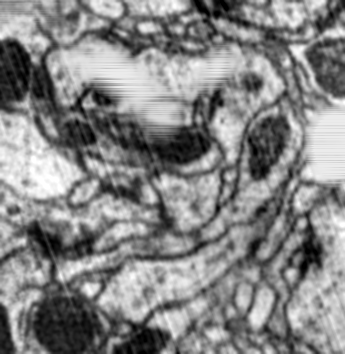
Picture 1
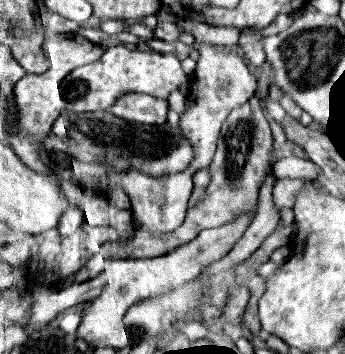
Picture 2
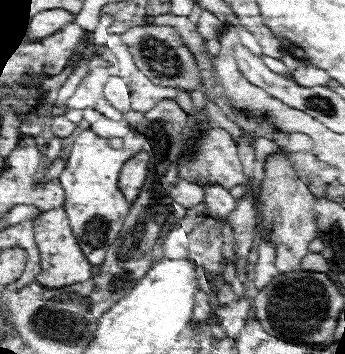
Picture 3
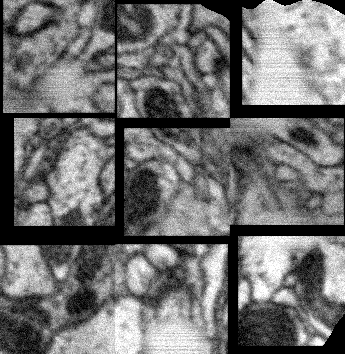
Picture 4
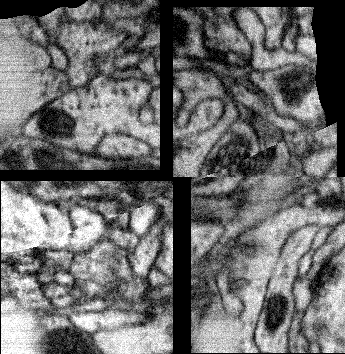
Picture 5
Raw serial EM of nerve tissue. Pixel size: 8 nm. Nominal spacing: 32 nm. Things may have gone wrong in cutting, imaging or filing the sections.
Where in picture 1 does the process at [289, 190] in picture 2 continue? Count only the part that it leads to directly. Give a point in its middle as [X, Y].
[307, 195]

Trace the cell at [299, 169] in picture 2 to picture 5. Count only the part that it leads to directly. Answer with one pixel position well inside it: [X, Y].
[331, 189]

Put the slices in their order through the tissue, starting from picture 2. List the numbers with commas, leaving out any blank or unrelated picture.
2, 1, 4, 3, 5

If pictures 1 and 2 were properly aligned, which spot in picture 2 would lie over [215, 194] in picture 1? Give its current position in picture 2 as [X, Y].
[184, 198]

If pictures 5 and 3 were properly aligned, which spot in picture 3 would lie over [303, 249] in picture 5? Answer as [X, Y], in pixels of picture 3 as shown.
[262, 66]

